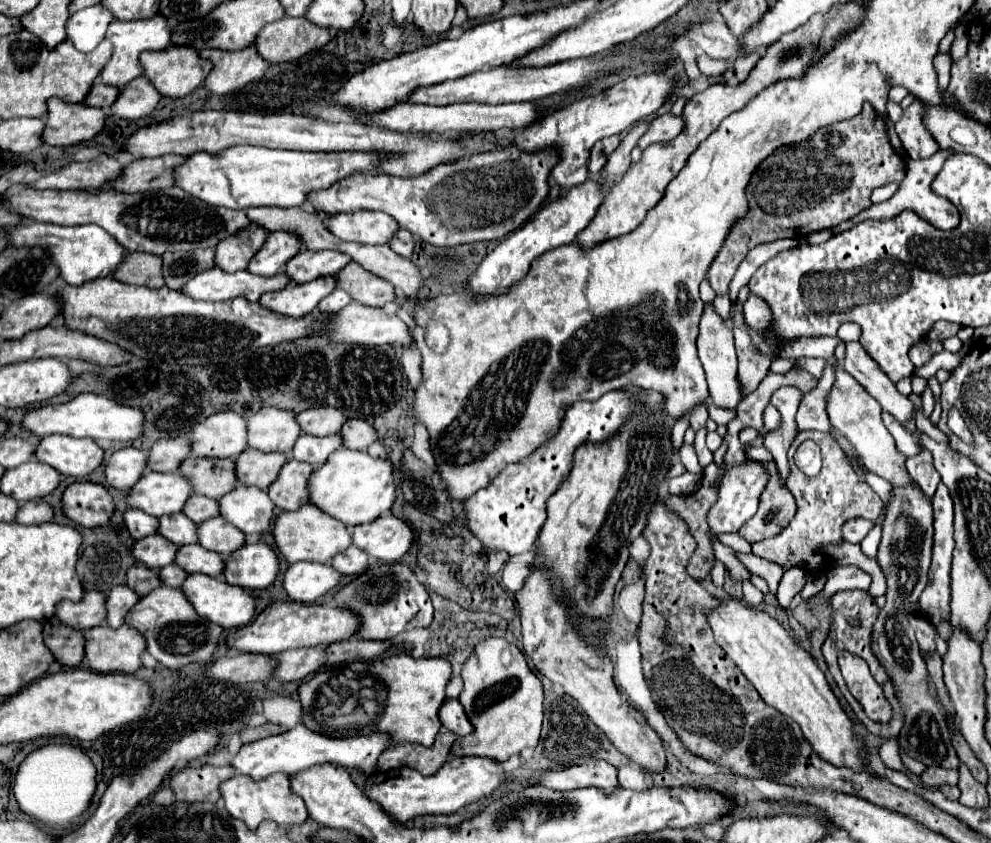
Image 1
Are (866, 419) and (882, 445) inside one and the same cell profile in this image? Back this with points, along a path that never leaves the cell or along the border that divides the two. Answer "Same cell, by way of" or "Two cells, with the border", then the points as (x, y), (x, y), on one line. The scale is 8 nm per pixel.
Same cell, by way of (881, 439)

